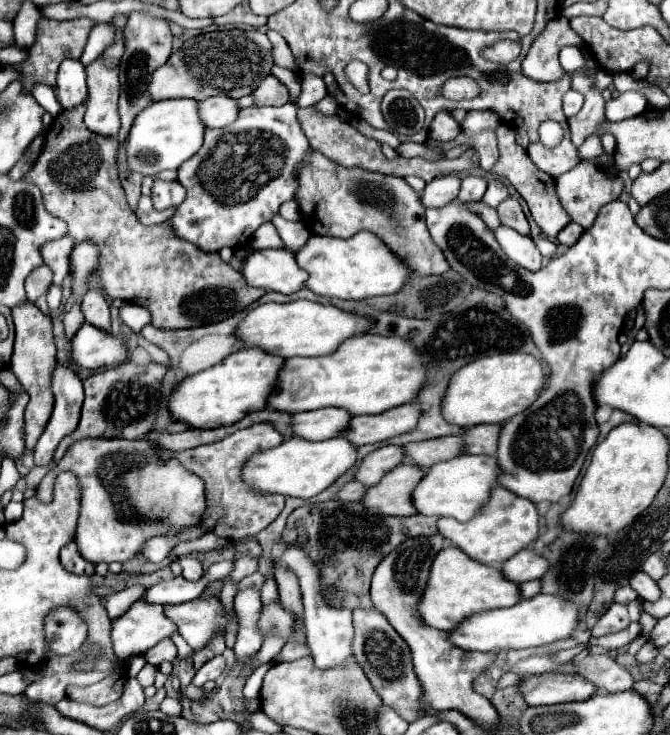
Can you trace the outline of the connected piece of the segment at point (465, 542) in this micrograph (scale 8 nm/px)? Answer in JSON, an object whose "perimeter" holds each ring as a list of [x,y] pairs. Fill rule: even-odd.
{"perimeter":[[[499,485],[493,489],[489,503],[479,515],[475,515],[467,523],[461,523],[453,517],[441,517],[437,527],[443,537],[453,541],[471,559],[485,565],[501,565],[539,537],[539,513],[533,501],[517,497],[515,493]]]}

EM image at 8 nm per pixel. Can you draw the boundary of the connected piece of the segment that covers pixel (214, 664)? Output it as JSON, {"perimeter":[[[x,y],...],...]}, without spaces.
{"perimeter":[[[217,655],[217,657],[213,657],[211,661],[207,661],[199,671],[197,671],[197,677],[193,679],[193,685],[205,685],[207,681],[215,681],[215,679],[219,679],[221,675],[223,675],[223,671],[225,671],[225,657],[223,655]]]}

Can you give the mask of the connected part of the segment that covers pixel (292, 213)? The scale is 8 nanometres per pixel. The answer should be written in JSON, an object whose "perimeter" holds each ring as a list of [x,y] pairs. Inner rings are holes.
{"perimeter":[[[294,199],[286,201],[279,209],[279,214],[289,221],[300,221],[300,209]]]}

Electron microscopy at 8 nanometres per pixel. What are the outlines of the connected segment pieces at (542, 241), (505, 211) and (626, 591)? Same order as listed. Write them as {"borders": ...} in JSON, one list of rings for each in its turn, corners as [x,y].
{"borders":[[[[536,238],[534,241],[537,247],[539,247],[539,251],[544,258],[552,258],[557,249],[557,245],[555,243],[545,238]]],[[[509,197],[505,199],[499,207],[497,207],[497,215],[499,215],[499,221],[515,231],[519,231],[521,235],[529,235],[529,223],[525,219],[525,213],[519,205],[517,199]]],[[[625,585],[625,587],[617,589],[617,593],[615,593],[615,601],[617,601],[617,603],[623,603],[623,605],[627,605],[627,603],[631,603],[631,601],[635,601],[635,599],[637,599],[637,593],[633,591],[631,585]]]]}

